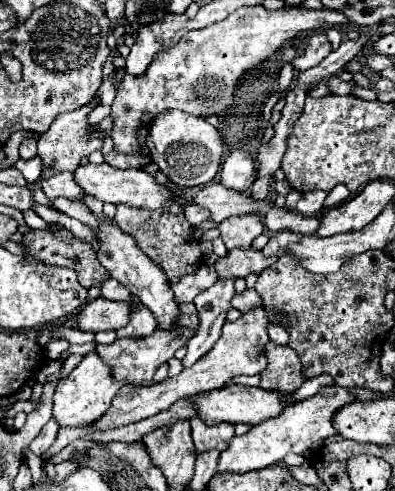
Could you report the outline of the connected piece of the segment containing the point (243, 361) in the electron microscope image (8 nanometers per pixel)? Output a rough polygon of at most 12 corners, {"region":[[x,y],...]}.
{"region":[[261,309],[221,339],[177,377],[123,385],[97,431],[131,425],[181,397],[267,367]]}

